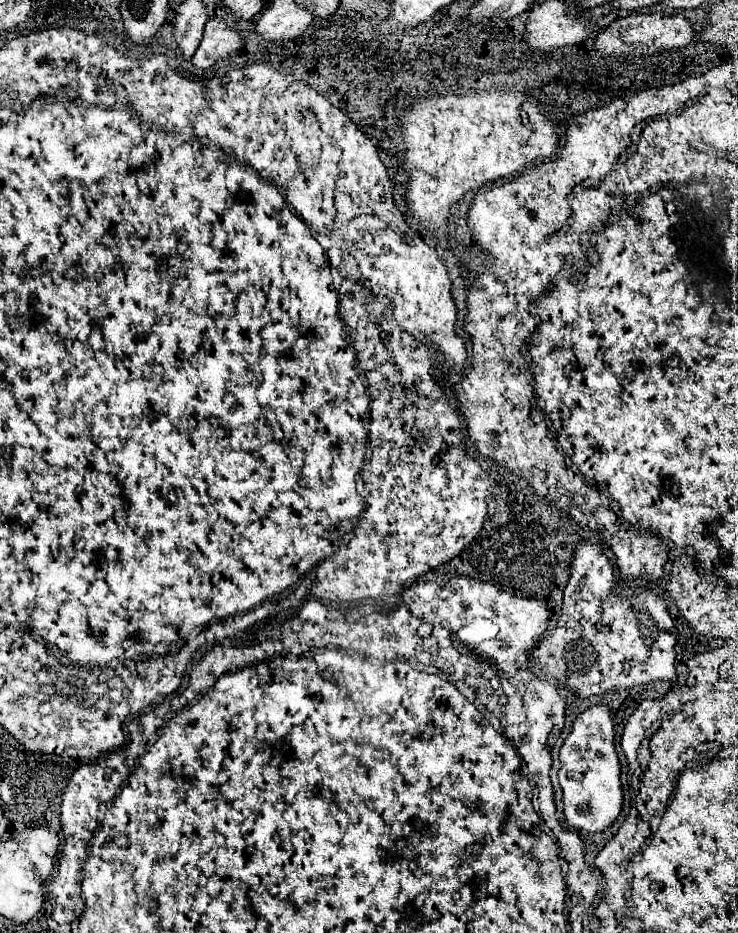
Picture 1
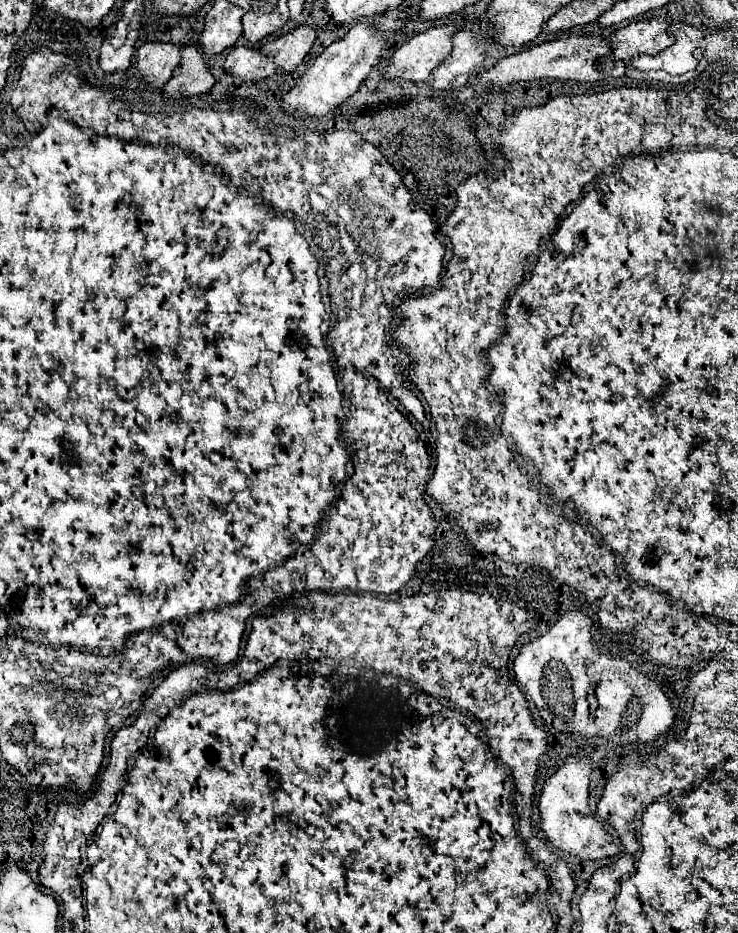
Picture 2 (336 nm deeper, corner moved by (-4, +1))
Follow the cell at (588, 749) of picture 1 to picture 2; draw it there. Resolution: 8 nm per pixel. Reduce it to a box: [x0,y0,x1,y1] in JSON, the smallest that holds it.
[538,753,620,861]

